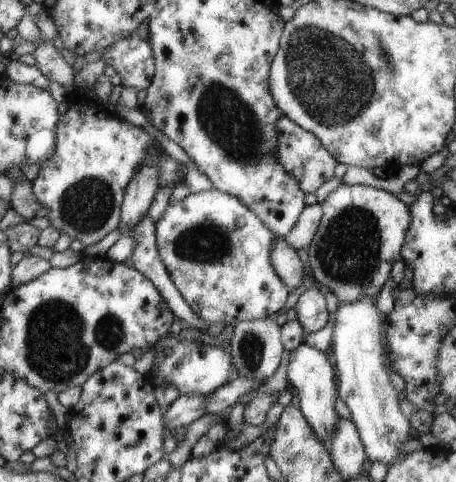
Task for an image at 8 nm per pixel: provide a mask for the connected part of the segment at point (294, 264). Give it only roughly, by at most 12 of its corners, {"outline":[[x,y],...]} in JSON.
{"outline":[[277,236],[270,263],[290,290],[303,280],[296,250]]}

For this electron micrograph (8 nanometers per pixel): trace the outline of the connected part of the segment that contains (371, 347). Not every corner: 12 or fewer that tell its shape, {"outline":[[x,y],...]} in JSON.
{"outline":[[375,297],[338,303],[338,397],[373,461],[398,462],[409,422],[389,384]]}

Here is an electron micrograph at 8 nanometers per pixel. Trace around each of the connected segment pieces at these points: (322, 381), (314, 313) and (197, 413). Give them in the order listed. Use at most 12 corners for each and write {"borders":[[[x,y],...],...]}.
{"borders":[[[299,343],[286,368],[307,424],[329,450],[335,423],[333,368]],[[315,283],[294,306],[306,334],[327,322],[324,290]],[[180,394],[163,413],[175,434],[203,414],[206,396]]]}

